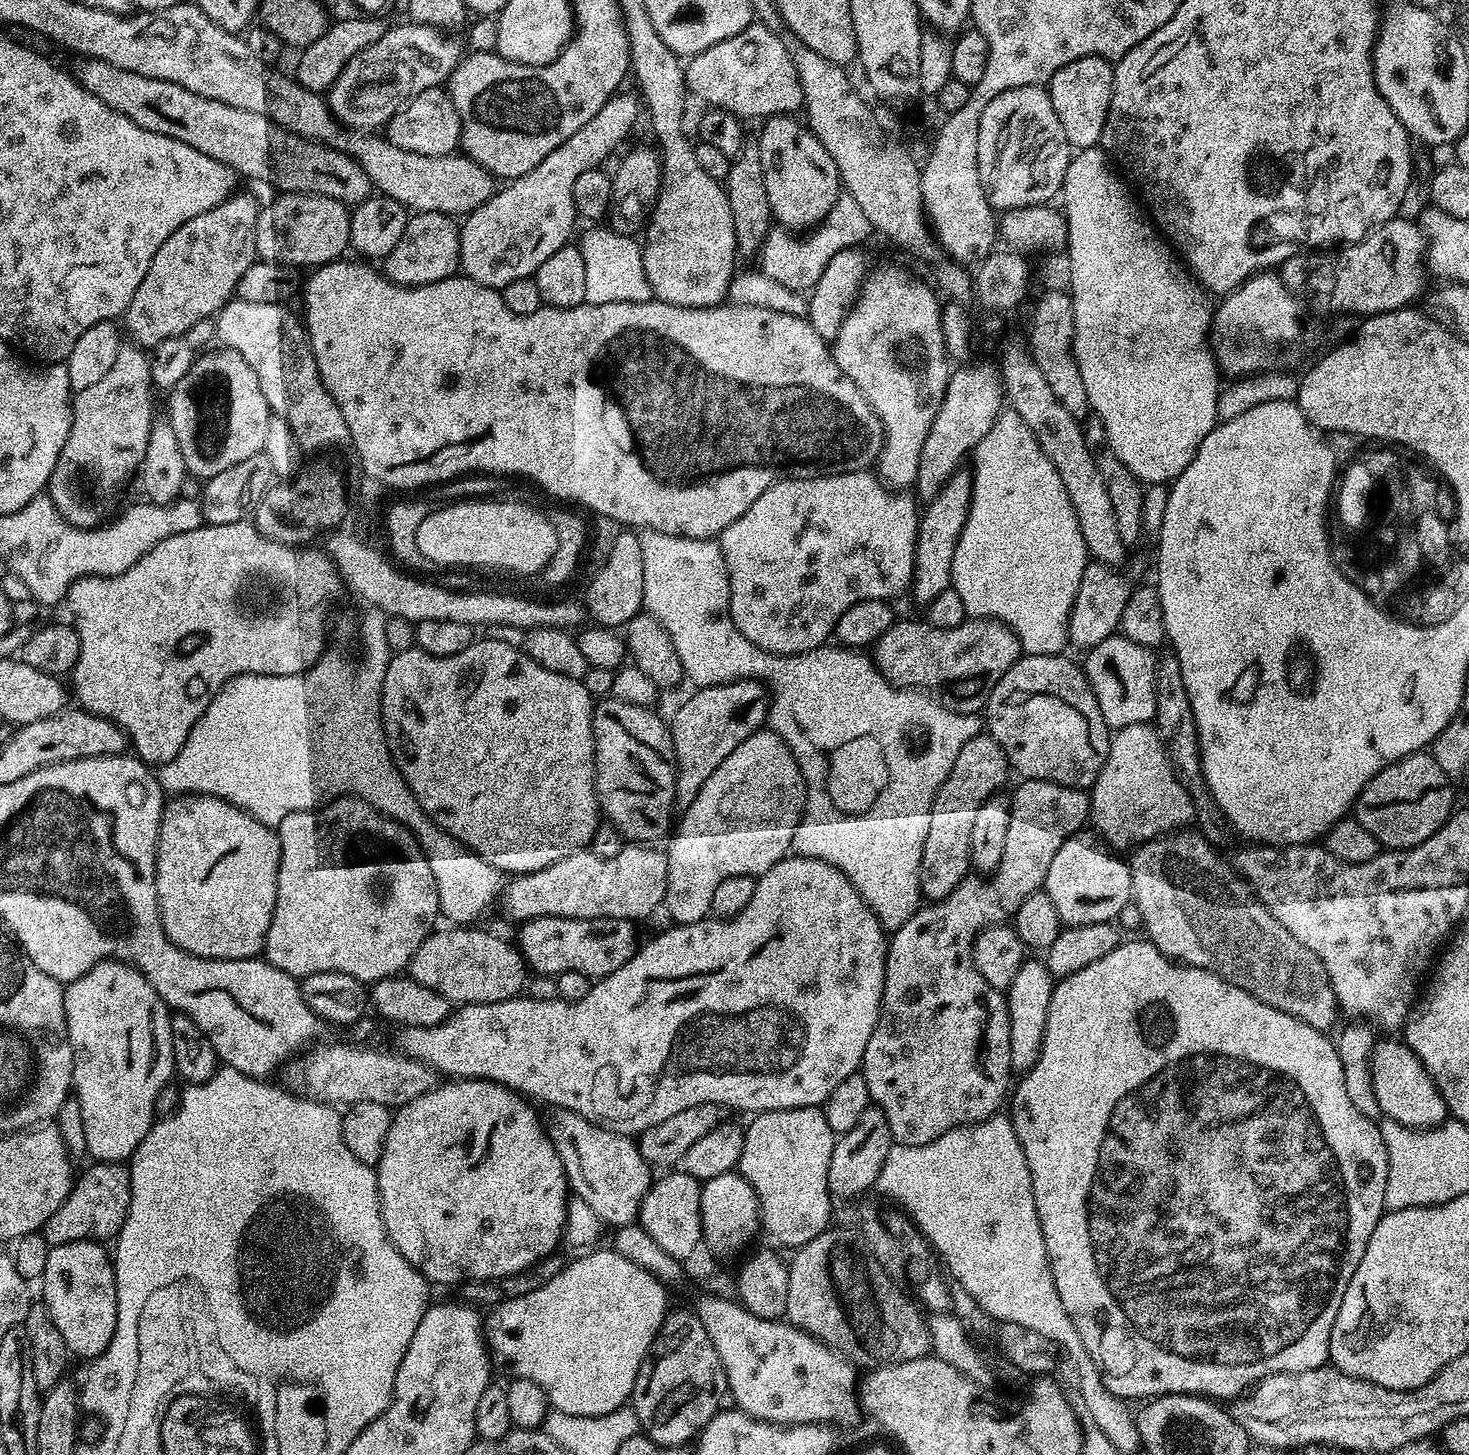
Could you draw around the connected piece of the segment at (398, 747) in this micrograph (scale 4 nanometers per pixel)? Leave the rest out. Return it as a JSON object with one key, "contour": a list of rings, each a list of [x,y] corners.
{"contour":[[[483,638],[473,639],[466,650],[458,650],[458,654],[449,656],[435,656],[419,646],[395,653],[388,663],[380,691],[380,718],[388,749],[392,752],[392,761],[398,766],[402,778],[406,778],[422,810],[426,810],[428,817],[442,830],[449,832],[459,844],[466,845],[471,852],[478,854],[478,858],[490,862],[490,866],[505,874],[537,872],[566,858],[571,852],[579,852],[591,845],[598,823],[596,747],[592,737],[593,707],[594,697],[587,692],[583,680],[566,678],[566,674],[554,674],[554,670],[538,666],[538,662],[534,662],[534,658],[530,658],[523,647]]]}

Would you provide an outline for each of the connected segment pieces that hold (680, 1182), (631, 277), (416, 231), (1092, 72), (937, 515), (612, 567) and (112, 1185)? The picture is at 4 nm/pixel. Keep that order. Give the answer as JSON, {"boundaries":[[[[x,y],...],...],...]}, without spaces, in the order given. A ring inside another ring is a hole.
{"boundaries":[[[[672,1170],[661,1178],[653,1179],[642,1198],[638,1222],[675,1260],[687,1262],[700,1248],[703,1241],[701,1181],[683,1170]],[[677,1171],[677,1172],[676,1172]],[[669,1175],[669,1176],[668,1176]]],[[[588,226],[578,236],[578,247],[582,262],[586,266],[586,301],[590,304],[610,302],[634,302],[641,304],[653,299],[652,287],[646,278],[644,250],[639,239],[631,240],[631,235],[617,232],[611,227]]],[[[412,212],[406,222],[406,230],[402,230],[402,238],[398,238],[398,246],[390,250],[390,254],[382,261],[382,271],[388,279],[405,288],[433,284],[445,280],[448,276],[457,275],[460,268],[460,224],[453,217],[441,212]]],[[[1083,56],[1057,70],[1047,85],[1054,114],[1058,114],[1058,122],[1062,122],[1062,130],[1066,130],[1066,138],[1073,149],[1099,145],[1112,97],[1113,71],[1113,65],[1101,56]]],[[[958,470],[952,475],[921,513],[915,544],[915,570],[910,585],[910,596],[913,596],[920,606],[927,606],[934,598],[938,598],[943,590],[951,587],[954,550],[957,549],[958,538],[965,528],[972,505],[972,474],[964,471]]],[[[622,530],[614,547],[610,549],[610,558],[602,567],[591,573],[592,581],[588,584],[586,612],[592,616],[601,628],[623,629],[644,608],[644,583],[642,582],[642,546],[639,535],[632,530]]],[[[99,1161],[91,1165],[92,1172],[84,1176],[84,1185],[79,1185],[78,1194],[73,1194],[65,1200],[47,1220],[42,1229],[42,1236],[64,1236],[64,1232],[84,1232],[85,1240],[97,1242],[113,1239],[120,1233],[128,1217],[130,1194],[129,1174],[127,1167],[117,1161]]]]}

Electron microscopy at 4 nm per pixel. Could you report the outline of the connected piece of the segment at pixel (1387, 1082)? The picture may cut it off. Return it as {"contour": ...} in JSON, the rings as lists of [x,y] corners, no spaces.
{"contour":[[[1399,1039],[1396,1040],[1384,1040],[1372,1049],[1372,1085],[1381,1117],[1407,1128],[1437,1128],[1449,1119],[1446,1102],[1414,1050],[1410,1050]]]}

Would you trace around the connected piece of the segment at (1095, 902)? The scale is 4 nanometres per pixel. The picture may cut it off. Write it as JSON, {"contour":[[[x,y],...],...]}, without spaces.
{"contour":[[[1080,830],[1054,855],[1046,872],[1043,891],[1058,909],[1061,925],[1090,926],[1115,921],[1132,900],[1132,870],[1127,859],[1119,860],[1099,835]]]}

